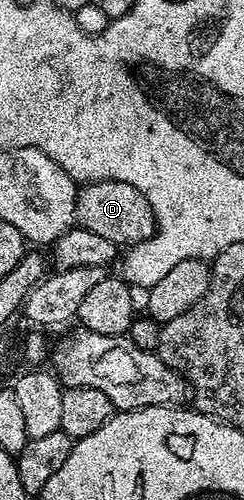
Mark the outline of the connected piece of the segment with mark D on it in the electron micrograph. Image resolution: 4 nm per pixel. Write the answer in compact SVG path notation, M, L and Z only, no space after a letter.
M90 181L81 184L76 190L76 225L86 231L94 231L94 235L102 235L105 239L110 239L118 247L131 247L140 241L150 239L156 232L156 220L142 191L138 187L130 187L130 183L121 181Z

